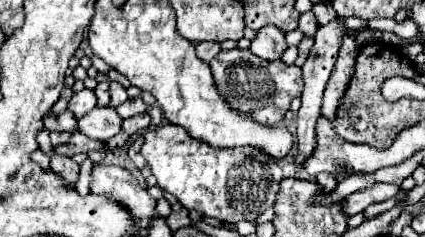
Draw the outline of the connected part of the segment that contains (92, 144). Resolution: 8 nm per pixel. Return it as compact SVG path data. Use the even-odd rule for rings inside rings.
M73 133L71 139L65 145L55 147L57 153L73 157L75 153L91 153L91 151L105 151L105 143L101 141L93 141L89 137L85 137L83 133Z

